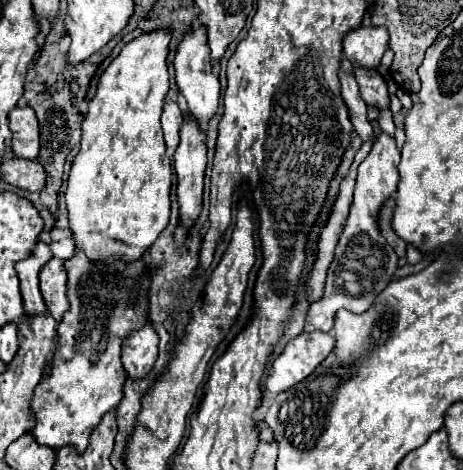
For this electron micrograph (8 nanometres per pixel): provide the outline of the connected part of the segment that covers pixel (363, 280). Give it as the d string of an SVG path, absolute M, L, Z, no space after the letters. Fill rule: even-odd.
M380 133L374 139L374 147L370 155L360 163L358 177L356 177L356 189L354 189L354 201L350 207L350 215L344 227L344 233L336 245L334 261L328 269L326 289L320 301L312 303L308 309L304 331L332 331L334 315L338 309L350 309L354 313L366 311L374 297L384 291L384 287L392 281L392 275L398 267L396 253L392 247L386 247L384 237L380 231L376 231L376 211L388 199L396 193L398 187L398 171L396 165L400 163L400 149L396 147L396 141L392 135Z

